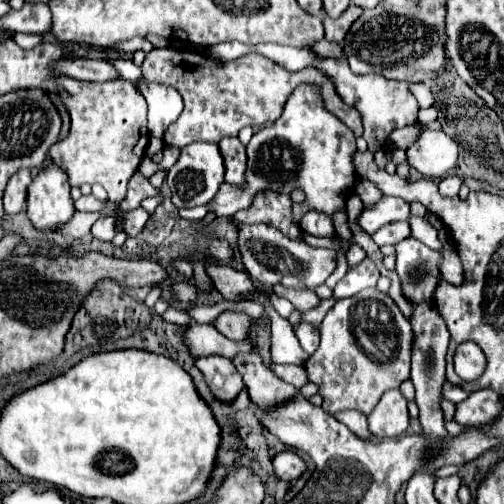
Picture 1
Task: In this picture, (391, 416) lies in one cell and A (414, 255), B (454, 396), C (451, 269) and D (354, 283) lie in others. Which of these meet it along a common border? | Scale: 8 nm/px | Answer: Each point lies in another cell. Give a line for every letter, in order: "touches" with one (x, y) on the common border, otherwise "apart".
A: apart
B: apart
C: apart
D: apart

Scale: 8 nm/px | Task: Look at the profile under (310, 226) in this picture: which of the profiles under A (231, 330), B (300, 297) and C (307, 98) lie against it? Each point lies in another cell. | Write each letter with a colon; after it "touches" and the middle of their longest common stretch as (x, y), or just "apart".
A: apart
B: apart
C: touches (323, 211)

